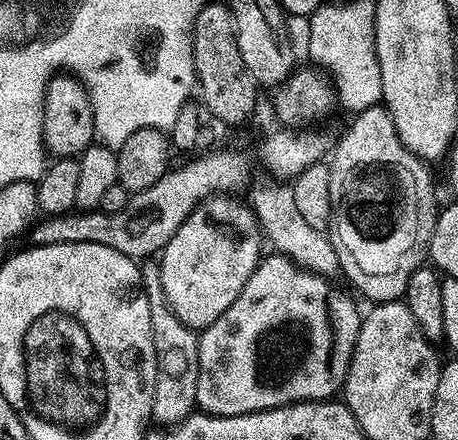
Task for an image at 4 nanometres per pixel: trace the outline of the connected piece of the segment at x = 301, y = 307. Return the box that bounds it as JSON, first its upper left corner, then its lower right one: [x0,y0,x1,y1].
[197,253,364,415]

